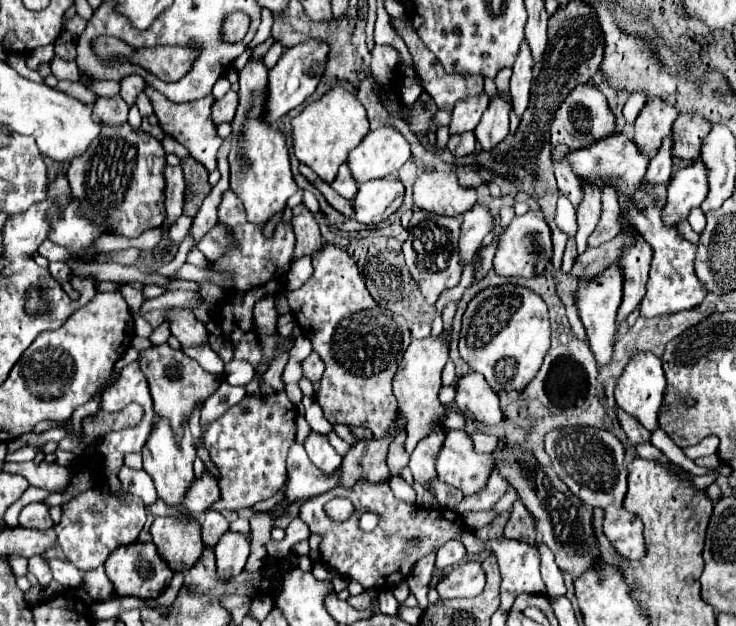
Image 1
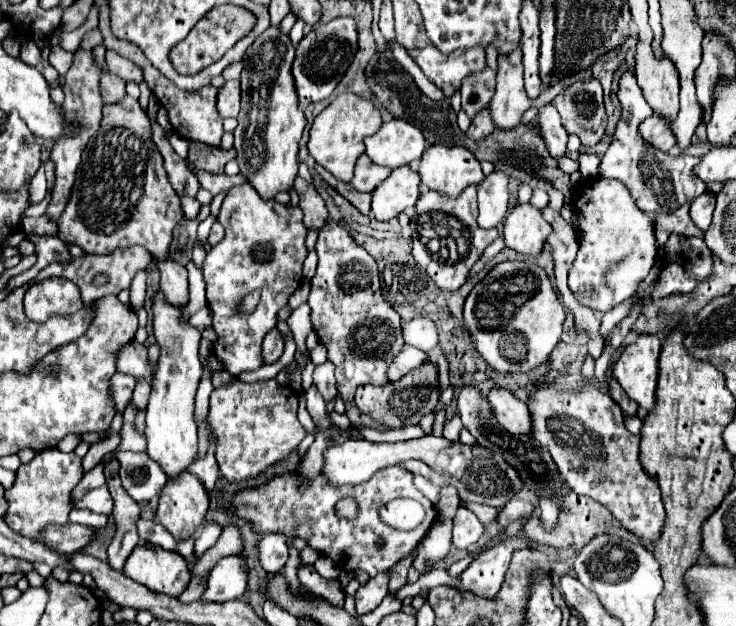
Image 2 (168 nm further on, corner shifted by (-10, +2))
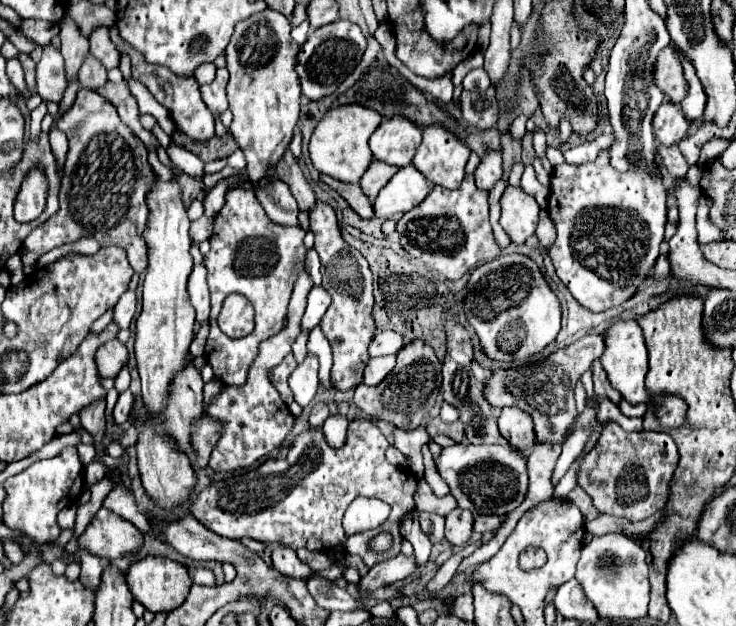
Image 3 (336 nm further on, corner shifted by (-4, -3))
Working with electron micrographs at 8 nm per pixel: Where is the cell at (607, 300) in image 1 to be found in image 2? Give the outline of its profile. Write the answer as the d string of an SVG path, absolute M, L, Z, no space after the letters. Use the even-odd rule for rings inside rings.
M600 175L588 177L574 187L574 203L572 203L578 219L578 255L572 261L568 273L568 287L578 295L578 301L586 307L600 309L602 313L614 309L632 293L636 293L640 281L650 273L656 259L656 235L654 235L654 219L638 209L634 197L630 197L628 187L618 179L604 179Z

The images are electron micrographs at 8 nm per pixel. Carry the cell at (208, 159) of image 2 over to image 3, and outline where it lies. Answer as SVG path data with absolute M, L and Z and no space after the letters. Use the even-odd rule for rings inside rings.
M174 130L172 134L172 140L176 146L182 146L186 150L190 150L192 154L200 156L204 162L212 162L212 160L220 160L220 158L226 158L230 156L232 152L236 152L236 142L234 138L230 138L230 134L226 134L224 138L210 138L206 142L194 142L194 140L188 140L184 138L184 134L178 134L178 130Z

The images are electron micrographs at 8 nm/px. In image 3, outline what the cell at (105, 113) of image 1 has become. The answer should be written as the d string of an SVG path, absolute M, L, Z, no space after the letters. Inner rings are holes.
M90 54L90 58L86 58L86 62L82 64L82 70L78 74L80 86L86 90L98 90L108 82L106 76L106 68Z

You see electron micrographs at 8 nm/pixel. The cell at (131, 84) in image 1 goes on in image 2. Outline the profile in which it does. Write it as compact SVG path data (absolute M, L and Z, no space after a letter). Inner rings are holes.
M106 49L106 57L104 57L104 59L106 59L108 71L116 73L116 75L122 77L124 81L136 81L136 83L142 81L142 69L140 69L138 65L134 65L132 61L120 57L116 51Z

